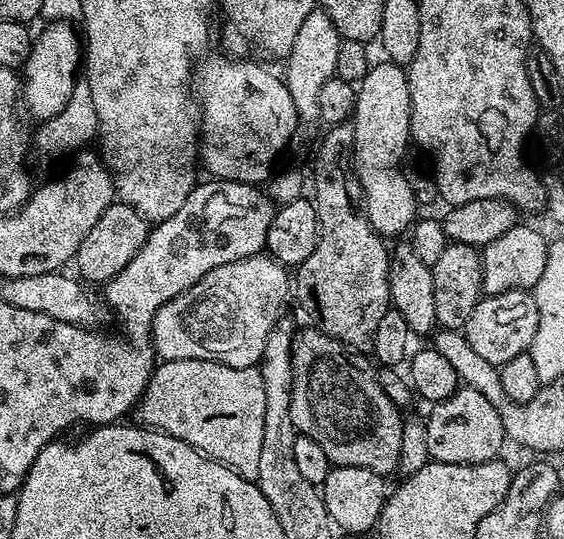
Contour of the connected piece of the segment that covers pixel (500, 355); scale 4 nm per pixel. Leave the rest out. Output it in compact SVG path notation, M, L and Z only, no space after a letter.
M529 290L505 291L499 295L479 298L472 317L468 317L464 334L472 353L484 357L484 361L501 365L512 357L527 354L533 345L538 325L536 301Z

